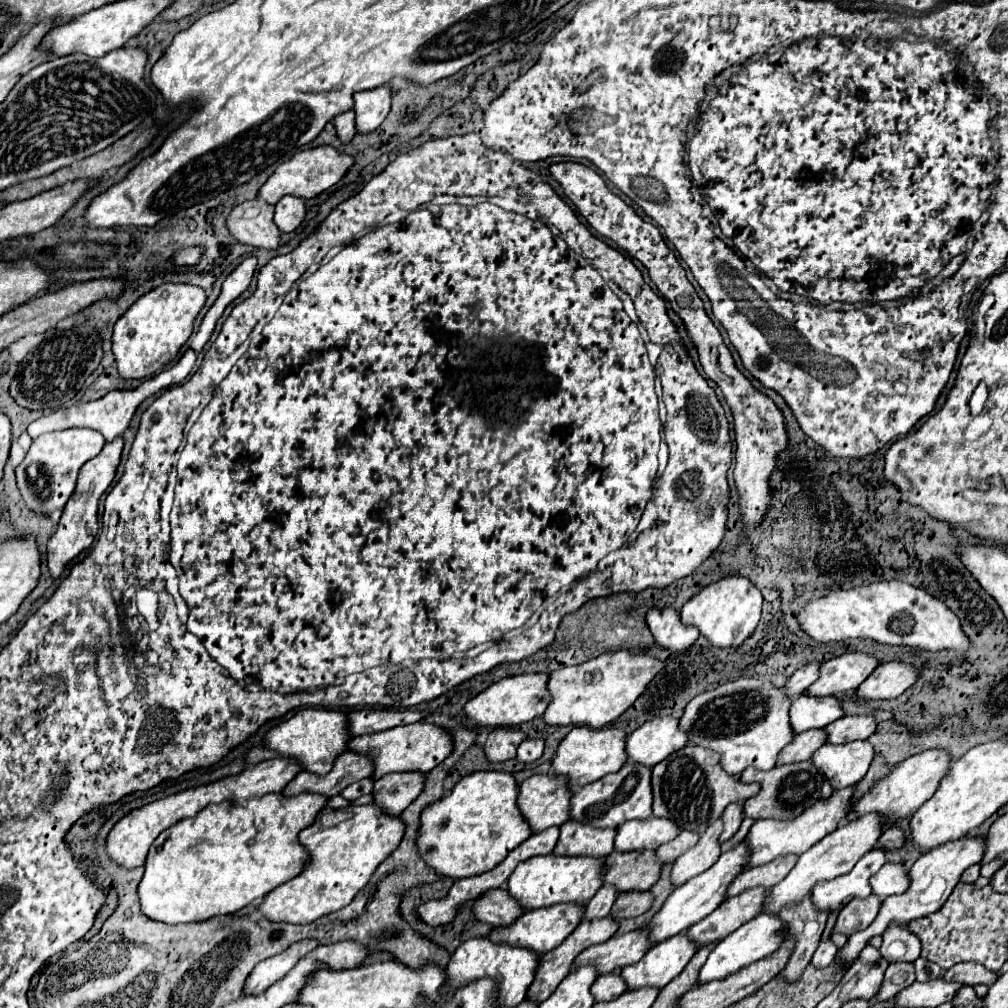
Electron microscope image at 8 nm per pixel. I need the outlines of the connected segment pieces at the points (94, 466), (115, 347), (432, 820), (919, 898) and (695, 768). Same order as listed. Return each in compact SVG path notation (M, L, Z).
M122 436L114 438L112 442L106 442L100 456L94 456L88 464L84 464L84 468L80 468L76 490L64 508L64 514L58 522L58 530L54 532L54 536L48 542L48 568L54 574L54 578L58 578L62 574L62 570L80 552L90 548L90 544L94 542L94 536L98 534L98 502L100 502L100 496L108 490L108 486L114 480L114 474L120 464L120 456L122 456L122 446L124 446Z
M162 284L156 290L144 294L128 312L114 324L112 352L116 356L118 374L122 378L142 380L158 374L176 360L180 348L186 344L194 330L194 320L204 308L206 294L198 286L190 284Z
M490 770L464 776L450 794L422 812L422 828L416 840L420 856L438 874L450 878L468 878L492 870L532 836L516 798L518 784L510 772Z
M972 834L958 838L958 840L952 840L952 842L946 842L938 848L932 848L924 856L920 856L914 862L914 866L910 868L910 878L912 878L910 888L900 896L888 896L880 908L880 916L864 932L852 934L848 944L840 950L840 956L836 960L848 966L852 960L856 960L856 956L860 954L860 948L864 948L872 936L880 936L884 932L884 928L894 920L900 924L904 924L904 922L908 924L910 920L916 920L916 918L922 918L922 916L928 916L928 914L940 910L944 906L944 902L948 900L948 896L952 894L954 886L958 884L962 872L968 866L978 864L982 860L982 856L984 856L984 838L972 836Z
M692 742L652 768L654 816L674 820L680 830L692 830L698 834L702 834L712 822L716 822L728 804L746 802L758 790L758 782L744 784L738 776L728 776L720 766L718 752L696 746Z

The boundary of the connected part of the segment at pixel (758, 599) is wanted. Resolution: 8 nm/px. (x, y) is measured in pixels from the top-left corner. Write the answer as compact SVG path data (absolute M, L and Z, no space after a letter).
M726 576L718 582L704 586L698 594L694 594L680 610L684 624L696 626L702 636L706 636L712 644L728 648L740 646L758 626L762 612L762 594L760 590L744 576Z

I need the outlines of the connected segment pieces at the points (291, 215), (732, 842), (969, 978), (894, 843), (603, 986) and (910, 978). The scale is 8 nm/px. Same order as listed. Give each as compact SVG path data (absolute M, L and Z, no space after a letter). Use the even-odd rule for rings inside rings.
M284 196L276 204L276 216L274 222L282 232L294 232L306 216L306 204L300 198L294 196Z
M745 818L742 821L739 831L730 840L721 844L721 852L724 853L730 850L730 848L733 848L734 846L736 846L738 842L741 842L747 835L749 829L751 828L754 822L755 820L751 818Z
M962 962L962 964L956 964L950 970L946 970L946 974L942 978L960 982L960 984L968 984L968 986L976 986L976 984L992 986L998 980L998 972L988 970L986 966L982 966L978 962Z
M898 826L888 828L878 840L878 848L884 848L884 850L900 850L904 844L906 844L906 836Z
M602 974L592 984L592 994L594 994L596 1002L614 1000L620 994L624 994L624 990L626 990L626 982L624 982L624 978L620 974Z
M894 962L894 964L888 966L886 976L884 976L884 984L882 984L878 996L876 996L872 1002L890 1000L890 998L896 996L900 990L908 988L908 986L914 984L914 982L916 982L914 964L910 964L910 962Z

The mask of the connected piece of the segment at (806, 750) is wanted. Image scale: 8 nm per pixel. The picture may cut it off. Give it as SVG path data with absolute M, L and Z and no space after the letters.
M826 730L800 732L796 736L796 740L792 744L788 744L788 748L784 748L784 752L780 752L780 764L792 764L792 762L810 760L812 754L826 742L828 742Z

